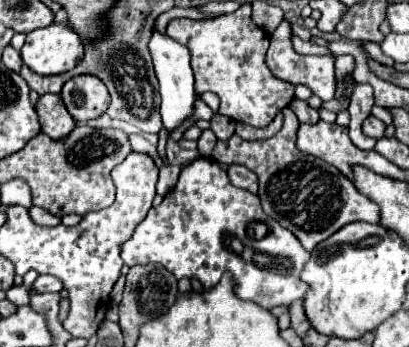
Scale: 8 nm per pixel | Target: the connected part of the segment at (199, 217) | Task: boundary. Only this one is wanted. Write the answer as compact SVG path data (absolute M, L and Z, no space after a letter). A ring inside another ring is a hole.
M195 159L181 169L177 185L165 195L159 207L153 207L147 213L145 221L121 249L121 257L129 267L161 263L177 279L197 277L205 289L211 289L221 279L223 271L231 271L237 283L235 295L239 299L255 301L265 309L291 305L293 301L303 299L309 289L299 277L309 261L309 251L301 247L301 241L289 229L265 215L255 193L233 187L225 169L209 159ZM253 221L267 223L269 235L259 241L249 237L249 225ZM251 249L273 257L285 257L291 261L291 269L287 273L275 273L257 265L251 261Z

